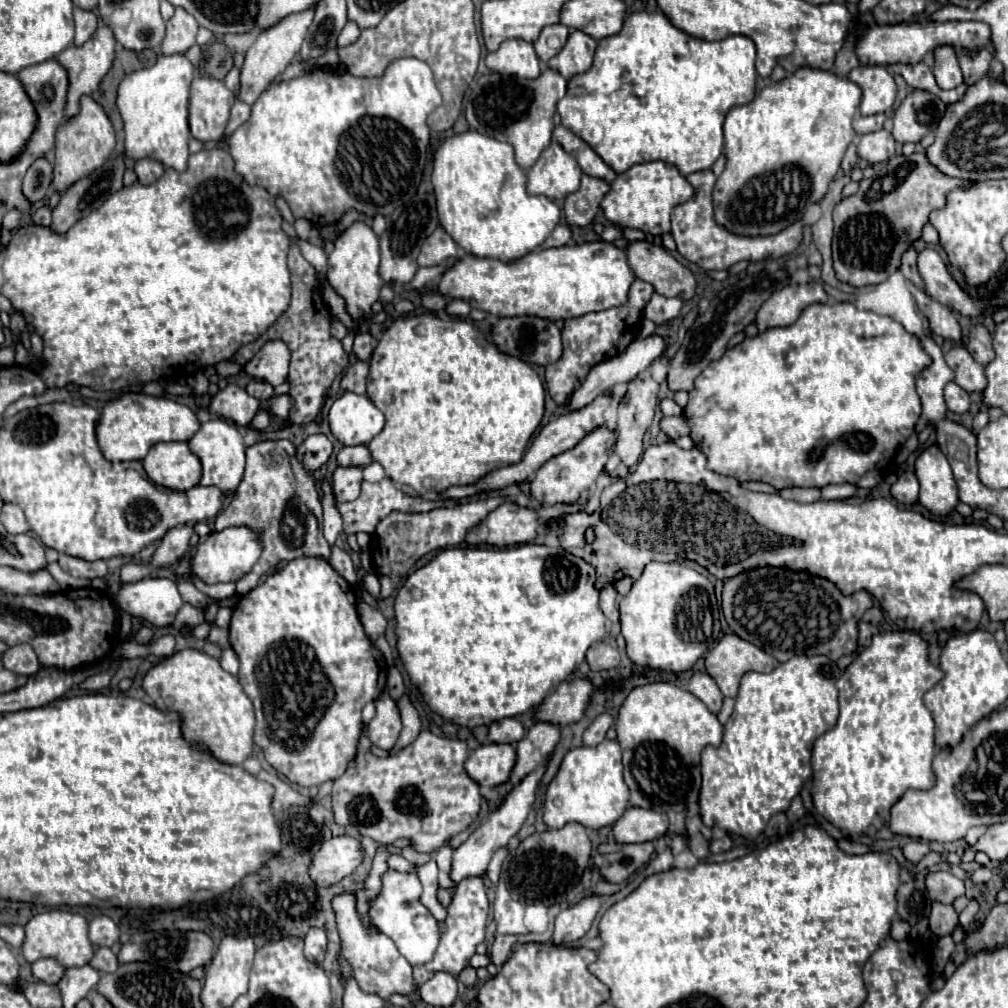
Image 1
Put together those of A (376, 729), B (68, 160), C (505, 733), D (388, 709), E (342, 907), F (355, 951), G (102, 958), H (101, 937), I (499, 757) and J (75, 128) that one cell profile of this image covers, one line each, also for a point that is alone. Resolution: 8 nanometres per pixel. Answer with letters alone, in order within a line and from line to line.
A D
B J
C
E F
G
H
I

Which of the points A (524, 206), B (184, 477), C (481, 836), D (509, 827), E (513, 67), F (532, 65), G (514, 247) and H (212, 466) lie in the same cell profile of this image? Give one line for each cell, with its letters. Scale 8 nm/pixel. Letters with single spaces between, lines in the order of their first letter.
A G
B
C D
E F
H

